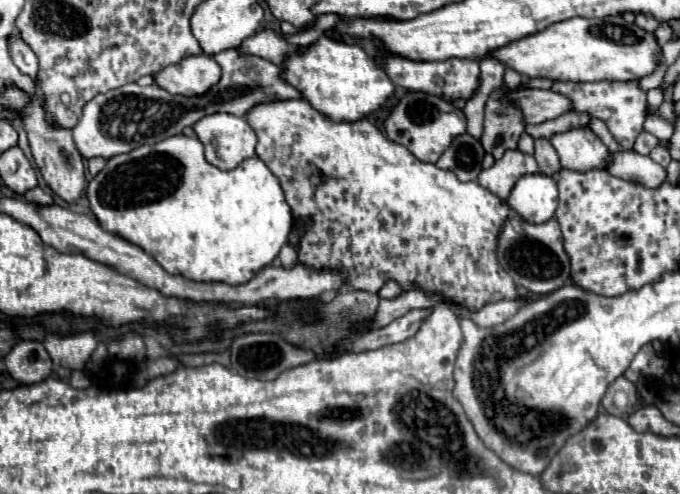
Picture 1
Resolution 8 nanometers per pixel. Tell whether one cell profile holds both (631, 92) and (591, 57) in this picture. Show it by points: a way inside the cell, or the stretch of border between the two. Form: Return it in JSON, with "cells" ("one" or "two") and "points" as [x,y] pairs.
{"cells":"two","points":[[554,81],[567,81],[569,83],[598,83],[599,81],[625,82],[628,80],[639,79]]}

